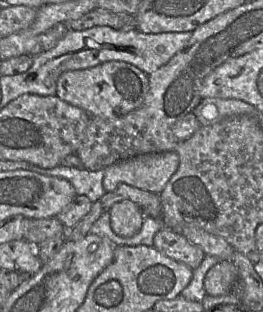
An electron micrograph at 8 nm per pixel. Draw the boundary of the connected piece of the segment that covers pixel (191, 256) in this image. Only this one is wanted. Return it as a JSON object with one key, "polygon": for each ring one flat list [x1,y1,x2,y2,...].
{"polygon":[[162,228,154,236,153,247,163,255,186,264,195,270,202,262,205,253,175,231]]}

